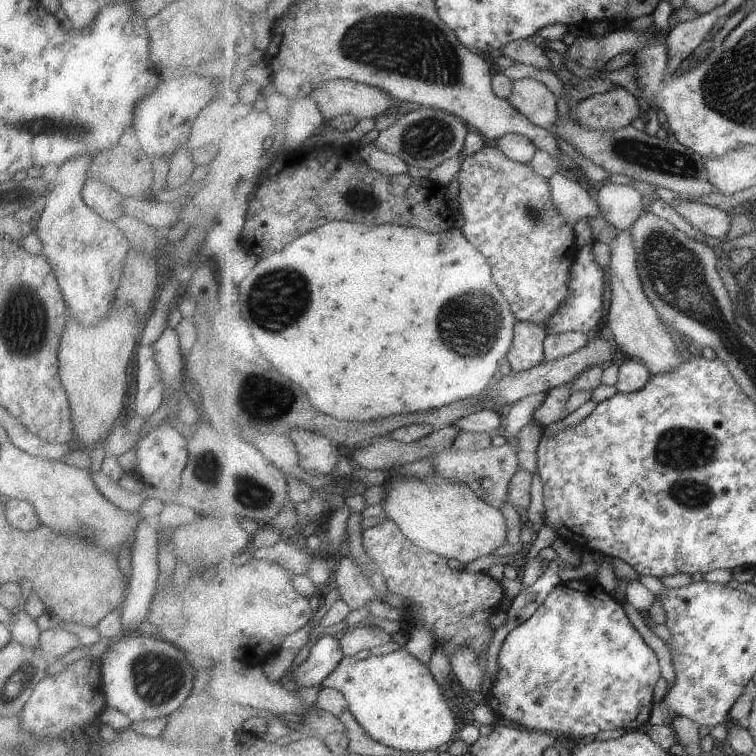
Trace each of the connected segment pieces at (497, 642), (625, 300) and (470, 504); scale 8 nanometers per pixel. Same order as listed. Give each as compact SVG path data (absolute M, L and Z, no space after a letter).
M551 560L542 578L538 578L536 584L528 586L513 599L507 612L507 621L495 633L492 642L488 646L488 672L492 676L494 684L499 670L498 658L501 648L507 636L522 623L525 623L545 602L549 593L562 583L558 575L560 560Z
M619 231L616 239L610 244L612 260L610 262L612 302L609 310L609 323L614 338L623 352L631 357L644 360L654 375L667 373L685 365L688 361L678 352L672 334L660 320L659 310L652 302L645 289L639 269L639 252L633 232Z
M433 473L425 479L417 477L400 477L396 479L391 475L390 480L384 484L384 487L388 494L381 502L383 510L389 515L390 519L394 519L400 525L400 528L402 528L408 538L412 539L412 542L415 542L418 546L424 547L426 550L434 551L448 558L455 558L461 561L465 566L466 564L470 564L470 562L474 562L474 560L478 560L478 558L482 558L482 556L492 554L492 552L498 550L500 546L508 544L508 520L506 520L506 516L502 514L500 508L486 502L469 484L446 481L445 478L438 473Z

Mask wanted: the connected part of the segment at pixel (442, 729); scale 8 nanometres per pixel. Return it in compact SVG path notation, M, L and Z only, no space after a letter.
M406 649L388 655L372 655L360 661L346 655L325 680L324 686L340 690L369 733L389 747L413 753L436 751L454 740L459 732L456 714L452 712L440 682L428 665Z

